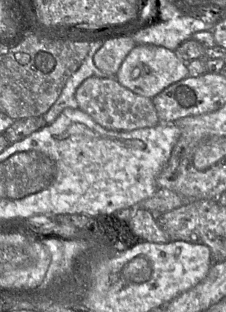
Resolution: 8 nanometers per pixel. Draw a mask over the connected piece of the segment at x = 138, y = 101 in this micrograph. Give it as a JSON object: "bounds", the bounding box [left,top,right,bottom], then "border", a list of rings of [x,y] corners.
{"bounds":[76,78,160,131],"border":[[[115,78],[86,79],[76,91],[76,100],[79,109],[108,130],[131,131],[160,123],[152,99],[135,94],[123,87]]]}

